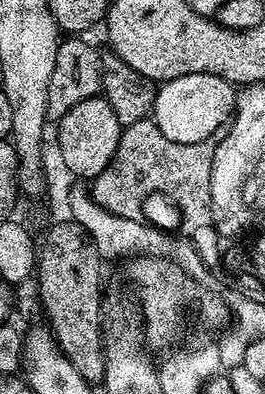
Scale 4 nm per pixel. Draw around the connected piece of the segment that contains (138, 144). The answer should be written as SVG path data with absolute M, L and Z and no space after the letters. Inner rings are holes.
M153 118L136 121L123 128L112 161L102 170L98 182L91 186L91 197L118 217L141 220L145 199L156 193L166 196L180 212L181 236L190 242L204 265L217 268L222 238L213 224L210 187L213 152L216 141L220 141L222 136L224 132L219 130L198 143L176 143L162 134Z

